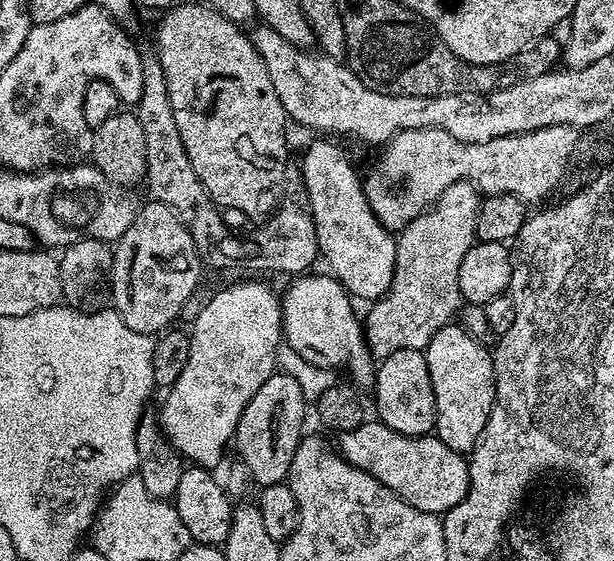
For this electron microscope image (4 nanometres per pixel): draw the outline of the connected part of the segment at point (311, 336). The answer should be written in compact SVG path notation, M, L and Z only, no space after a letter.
M307 272L295 277L286 295L281 295L285 345L300 352L308 364L327 368L346 366L355 383L369 383L376 373L376 359L366 343L363 319L354 311L355 303L351 295L346 293L337 278L326 272L314 273Z

